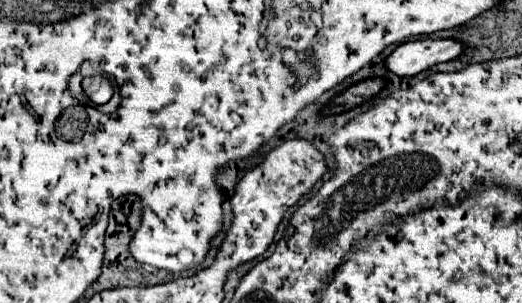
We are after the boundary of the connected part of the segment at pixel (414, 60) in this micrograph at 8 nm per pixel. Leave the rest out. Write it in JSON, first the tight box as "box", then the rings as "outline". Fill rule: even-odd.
{"box":[387,38,465,76],"outline":[[[455,38],[411,40],[401,44],[387,58],[387,68],[397,76],[415,76],[439,62],[455,60],[463,50],[465,44]]]}

